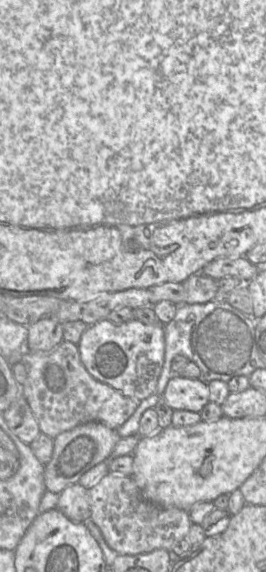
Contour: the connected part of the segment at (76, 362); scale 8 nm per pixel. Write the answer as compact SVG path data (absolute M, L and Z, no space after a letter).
M63 340L51 351L33 352L26 348L21 362L27 368L21 394L32 409L40 431L52 439L88 422L100 422L117 430L131 417L140 402L95 379L82 364L78 345L70 341Z

